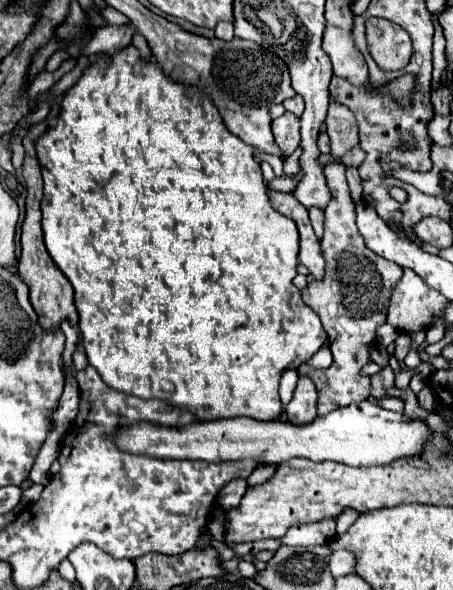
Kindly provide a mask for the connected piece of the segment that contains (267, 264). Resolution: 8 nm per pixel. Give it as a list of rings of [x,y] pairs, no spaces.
[[[128,46],[122,52],[118,52],[112,58],[112,64],[106,64],[104,60],[92,62],[92,66],[84,72],[84,76],[66,92],[60,106],[62,106],[62,112],[58,116],[58,124],[54,128],[50,128],[42,138],[36,140],[36,152],[38,152],[38,160],[40,160],[40,166],[42,166],[42,178],[44,178],[44,198],[42,198],[42,216],[44,218],[42,218],[42,228],[44,228],[44,242],[46,242],[46,248],[50,252],[52,260],[56,262],[56,266],[64,272],[64,276],[74,286],[74,292],[76,292],[74,294],[74,304],[76,304],[76,310],[78,310],[78,316],[80,316],[78,328],[82,332],[82,346],[86,350],[88,362],[98,370],[104,384],[108,384],[112,390],[132,394],[132,396],[138,396],[142,400],[150,400],[150,398],[166,400],[170,406],[176,406],[176,408],[180,408],[184,412],[190,412],[200,422],[230,418],[230,416],[252,416],[256,420],[278,420],[282,416],[282,412],[284,412],[280,396],[278,396],[278,382],[280,382],[282,372],[288,370],[288,368],[294,368],[294,366],[298,366],[302,362],[308,362],[324,346],[328,336],[326,336],[326,330],[322,328],[320,318],[302,302],[302,294],[292,282],[294,276],[296,276],[296,268],[298,268],[298,244],[300,244],[298,230],[296,230],[296,224],[290,218],[282,216],[280,212],[276,212],[270,206],[270,200],[266,196],[266,186],[264,186],[264,180],[262,180],[262,170],[260,170],[260,166],[258,166],[258,162],[256,162],[256,158],[252,154],[252,148],[248,144],[240,142],[240,138],[236,138],[234,134],[228,132],[228,128],[224,126],[218,110],[214,108],[214,104],[208,98],[204,98],[204,94],[200,94],[200,90],[196,90],[192,86],[182,86],[182,84],[170,82],[164,76],[164,72],[160,70],[160,66],[144,64],[134,46]]]

